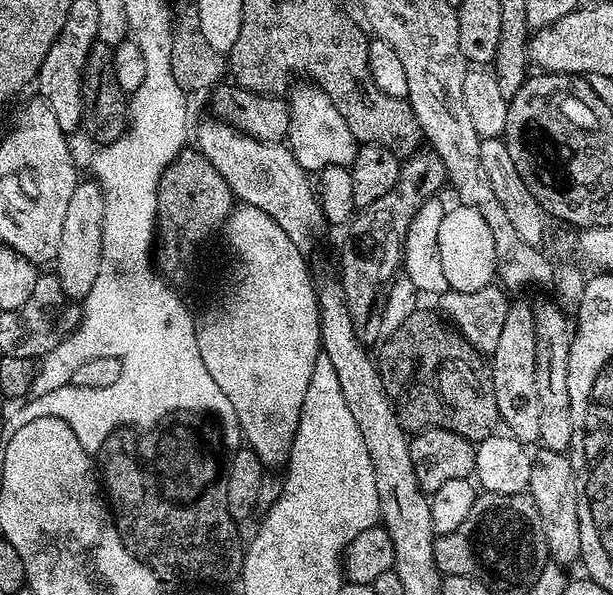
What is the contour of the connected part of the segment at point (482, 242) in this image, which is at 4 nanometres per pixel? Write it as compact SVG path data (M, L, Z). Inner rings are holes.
M464 204L451 206L440 223L438 254L443 264L444 275L447 276L450 289L467 293L478 291L481 287L493 284L497 276L495 267L495 248L492 231L475 208Z

